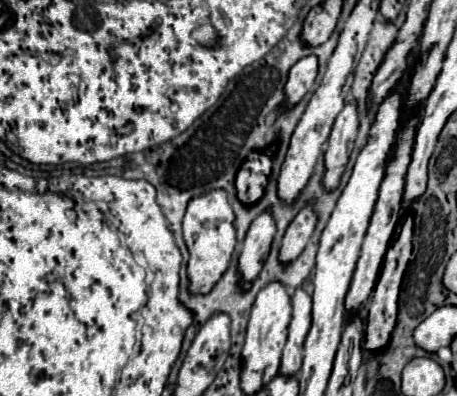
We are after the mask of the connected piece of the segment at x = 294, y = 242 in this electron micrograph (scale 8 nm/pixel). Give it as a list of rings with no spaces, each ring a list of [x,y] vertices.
[[[307,203],[297,213],[297,217],[291,221],[291,225],[285,231],[285,237],[283,237],[283,243],[281,243],[281,253],[279,253],[281,261],[297,259],[297,255],[305,249],[315,225],[317,225],[315,207],[313,207],[313,203]]]

